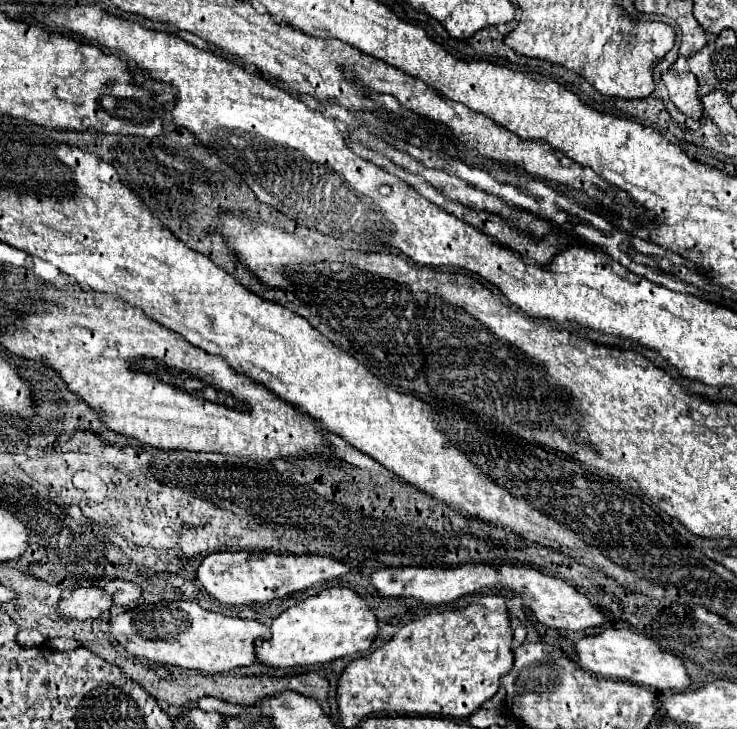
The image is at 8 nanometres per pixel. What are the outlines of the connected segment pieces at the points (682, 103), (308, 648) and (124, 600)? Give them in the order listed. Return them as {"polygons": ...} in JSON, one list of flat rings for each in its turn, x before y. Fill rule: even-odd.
{"polygons":[[[665,71,663,81,665,81,669,97,677,109,695,121,701,119,703,105,697,97,697,79,691,73]],[[333,587,281,613,271,623,271,641,269,641,270,638,256,640,255,653,259,663,273,669,329,663,345,655,367,651,373,639,377,637,377,631,379,631,377,619,373,611,367,607,367,603,351,589],[257,648,259,648,258,651]],[[109,581,105,591,113,595,115,605,123,605,123,607,127,607,131,601,137,601,141,595,141,587,135,583,127,583,127,581]]]}

